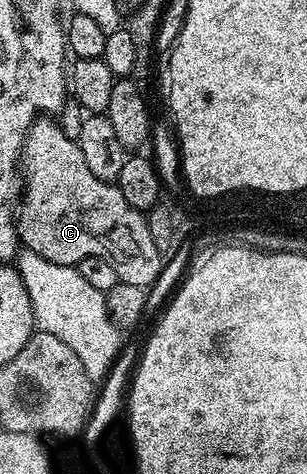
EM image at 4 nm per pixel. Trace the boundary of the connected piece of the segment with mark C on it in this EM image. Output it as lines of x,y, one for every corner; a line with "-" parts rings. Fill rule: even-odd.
53,118
35,119
22,142
24,190
16,207
21,246
48,261
56,261
56,265
69,267
84,261
84,257
104,257
116,269
118,282
150,289
162,271
164,257
152,242
152,233
148,233
146,215
124,201
118,186
94,176
77,142
50,119

